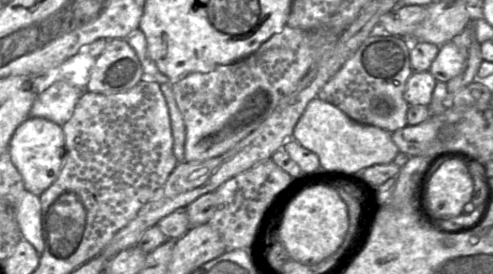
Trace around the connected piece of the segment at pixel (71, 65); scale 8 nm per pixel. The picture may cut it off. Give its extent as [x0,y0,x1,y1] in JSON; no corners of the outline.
[33,53,96,95]

